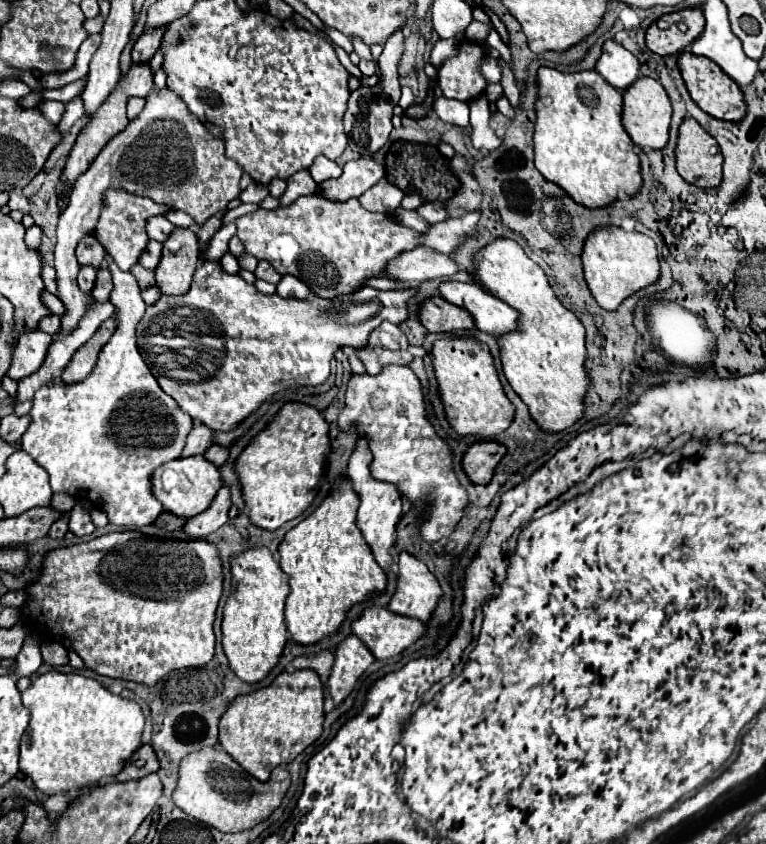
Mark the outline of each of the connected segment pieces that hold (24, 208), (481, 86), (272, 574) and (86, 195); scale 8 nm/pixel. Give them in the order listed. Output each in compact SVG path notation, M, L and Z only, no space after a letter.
M12 191L10 193L10 201L8 201L10 209L18 209L22 213L30 213L30 201L20 193L20 191Z
M462 41L460 53L454 59L448 59L438 69L438 83L442 95L458 101L472 101L484 93L486 81L478 71L484 49L474 41Z
M252 547L230 559L234 593L228 597L222 613L222 649L232 671L248 683L262 681L278 663L288 639L284 623L284 601L290 591L288 577L272 557L268 547Z
M170 89L152 91L146 97L144 111L134 121L130 121L124 131L112 137L92 161L92 165L76 179L70 193L70 205L60 213L54 269L58 281L58 299L64 303L66 313L60 317L60 329L54 333L54 337L70 335L78 327L78 321L96 303L78 287L76 275L80 265L76 261L74 249L78 239L94 231L104 207L106 189L124 189L156 203L182 209L200 227L212 215L226 211L226 205L238 197L240 177L242 169L238 169L238 163L224 155L222 139L212 137L178 95L174 95Z

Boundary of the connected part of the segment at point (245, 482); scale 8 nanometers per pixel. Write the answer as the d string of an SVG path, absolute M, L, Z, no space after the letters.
M284 403L274 419L256 437L250 439L234 463L242 497L250 509L250 521L262 529L272 531L302 515L320 487L328 453L330 439L324 415L306 403Z

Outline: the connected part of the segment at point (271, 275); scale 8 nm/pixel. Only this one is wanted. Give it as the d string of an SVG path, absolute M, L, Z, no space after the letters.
M258 261L258 267L256 267L254 275L256 275L258 279L264 279L264 281L274 283L274 285L280 281L280 275L270 267L270 263L268 263L268 261Z

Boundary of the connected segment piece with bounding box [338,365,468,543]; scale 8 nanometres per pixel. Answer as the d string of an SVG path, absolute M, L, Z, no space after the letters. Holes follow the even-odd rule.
M386 365L378 375L354 373L348 381L346 409L342 411L338 425L340 429L354 425L358 435L368 439L374 455L370 471L376 479L394 483L402 497L418 505L420 515L426 517L420 531L428 543L448 537L454 531L464 515L468 495L452 471L452 453L448 445L426 421L420 383L408 365ZM426 505L430 505L430 511L424 509Z

